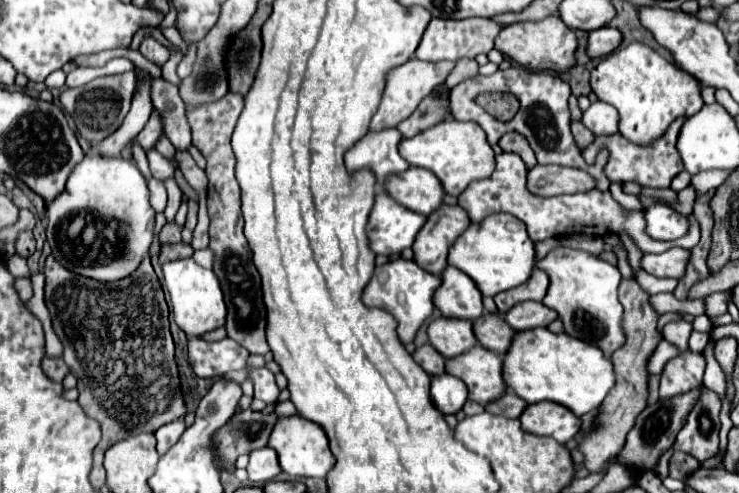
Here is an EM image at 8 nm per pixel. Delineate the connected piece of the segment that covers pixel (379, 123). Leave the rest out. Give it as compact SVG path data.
M407 60L401 66L395 66L393 70L387 72L387 84L385 84L385 92L383 92L383 100L379 104L377 114L371 120L371 130L379 132L385 128L393 128L397 126L401 120L405 120L407 116L411 116L415 112L415 108L419 106L419 102L433 92L439 84L443 84L447 80L447 76L451 74L451 70L455 68L455 62L421 62L421 60Z

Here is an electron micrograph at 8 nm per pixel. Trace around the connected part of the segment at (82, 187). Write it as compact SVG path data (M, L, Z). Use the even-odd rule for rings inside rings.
M89 154L75 166L65 192L47 208L47 242L55 260L73 274L115 282L137 270L153 242L155 210L149 204L147 180L129 160Z

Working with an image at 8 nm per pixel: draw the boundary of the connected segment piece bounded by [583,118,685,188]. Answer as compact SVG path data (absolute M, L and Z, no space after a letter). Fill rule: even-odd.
M685 118L675 120L671 124L671 128L663 134L663 138L659 138L651 146L635 146L629 140L625 140L621 134L607 136L607 140L595 138L595 142L587 150L583 150L583 158L587 160L587 164L593 164L599 150L607 148L609 150L609 160L605 164L605 174L609 176L611 182L621 182L621 184L623 182L639 182L645 188L669 188L671 180L685 168L683 162L681 162L681 156L679 156L679 152L675 148L677 134L679 134L683 122L685 122Z

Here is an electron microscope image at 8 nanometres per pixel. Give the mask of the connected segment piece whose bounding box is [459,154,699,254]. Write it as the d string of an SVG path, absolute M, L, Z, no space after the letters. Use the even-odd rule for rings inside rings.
M517 154L495 156L495 162L497 162L495 172L489 178L471 182L467 186L467 190L459 196L459 206L469 214L471 222L481 222L489 214L507 212L507 214L517 216L521 222L525 222L529 238L533 242L539 242L545 238L557 238L557 236L565 236L565 234L581 234L581 232L589 232L595 236L627 234L643 254L651 254L651 252L659 254L673 246L691 250L699 242L699 224L693 216L689 216L691 228L689 228L687 236L683 236L675 242L657 242L651 236L647 236L647 232L645 232L643 210L635 210L635 212L625 210L619 202L613 200L613 196L609 192L591 190L591 192L583 192L583 194L563 194L563 196L551 196L551 198L533 196L526 186L528 169L525 168L524 162Z

